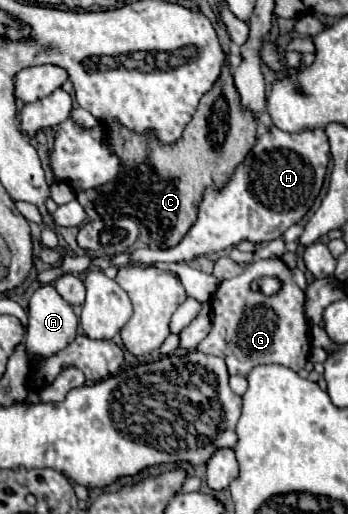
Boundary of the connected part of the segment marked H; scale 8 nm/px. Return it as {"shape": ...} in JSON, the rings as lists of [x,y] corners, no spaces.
{"shape":[[[271,128],[269,132],[261,134],[255,148],[249,152],[247,160],[239,164],[235,170],[233,178],[221,188],[207,188],[203,202],[199,204],[199,218],[193,224],[193,228],[187,232],[187,236],[169,250],[133,250],[133,258],[139,260],[141,264],[153,264],[153,262],[187,262],[199,254],[211,254],[225,250],[229,246],[239,244],[241,240],[249,240],[253,244],[269,242],[273,238],[279,238],[291,224],[297,224],[307,210],[313,206],[313,200],[317,198],[323,178],[327,172],[327,162],[329,162],[329,140],[325,130],[303,130],[301,134],[289,134],[279,128]]]}

